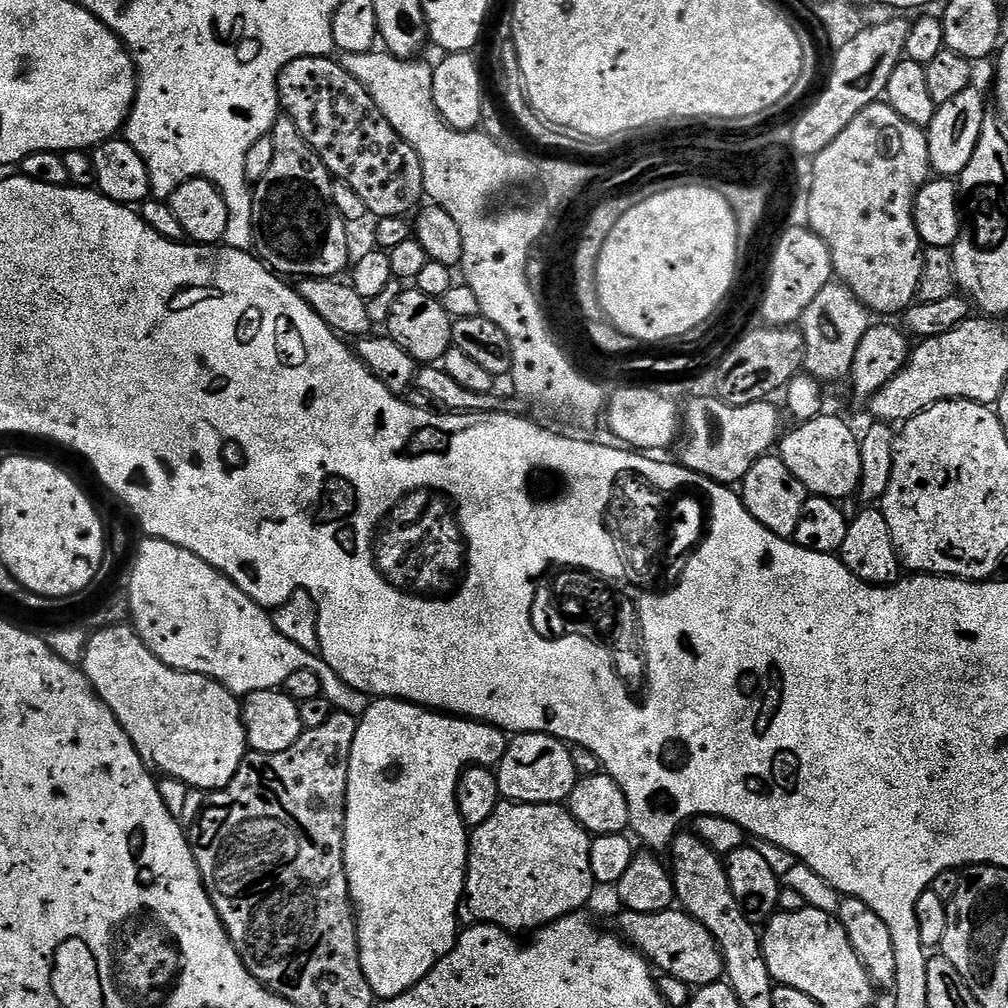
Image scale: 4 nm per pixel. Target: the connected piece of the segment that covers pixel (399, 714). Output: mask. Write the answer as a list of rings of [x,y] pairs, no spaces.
[[[376,698],[371,701],[364,716],[359,717],[354,746],[350,750],[350,770],[346,782],[346,822],[344,823],[344,869],[348,879],[348,889],[356,914],[356,933],[359,938],[359,961],[363,974],[370,984],[373,995],[379,1001],[397,997],[406,989],[412,988],[433,968],[437,960],[455,947],[460,933],[459,910],[464,895],[464,873],[468,870],[469,829],[460,816],[456,801],[458,778],[466,766],[496,766],[508,749],[509,737],[493,724],[481,724],[470,720],[425,708],[423,704],[412,704],[408,700],[389,700]]]

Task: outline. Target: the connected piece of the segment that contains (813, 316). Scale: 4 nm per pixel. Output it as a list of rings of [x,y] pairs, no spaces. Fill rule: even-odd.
[[[830,284],[810,302],[798,321],[798,331],[803,336],[803,369],[822,382],[845,379],[849,375],[857,344],[871,324],[868,309],[858,303],[847,287]]]

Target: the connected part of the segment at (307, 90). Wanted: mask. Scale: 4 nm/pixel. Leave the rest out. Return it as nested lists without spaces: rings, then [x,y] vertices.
[[[303,56],[291,60],[276,79],[279,107],[283,115],[294,122],[298,134],[302,134],[304,141],[320,155],[333,177],[349,184],[358,194],[358,198],[366,202],[373,217],[407,217],[410,213],[408,211],[412,207],[415,209],[425,199],[422,162],[397,128],[386,122],[367,88],[348,73],[347,67],[341,61],[339,64],[332,59],[328,56]]]

